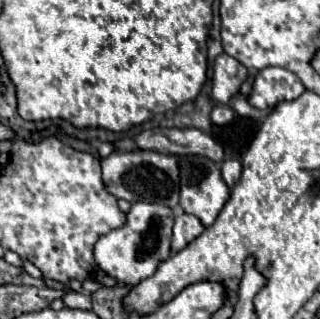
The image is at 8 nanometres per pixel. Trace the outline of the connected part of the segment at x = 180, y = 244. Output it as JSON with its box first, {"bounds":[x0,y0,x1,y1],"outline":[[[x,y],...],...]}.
{"bounds":[171,215,203,253],"outline":[[[179,215],[175,219],[175,225],[173,225],[173,241],[171,241],[171,251],[177,253],[181,251],[183,247],[187,247],[195,237],[199,237],[203,233],[203,225],[201,221],[195,217],[195,215]]]}

